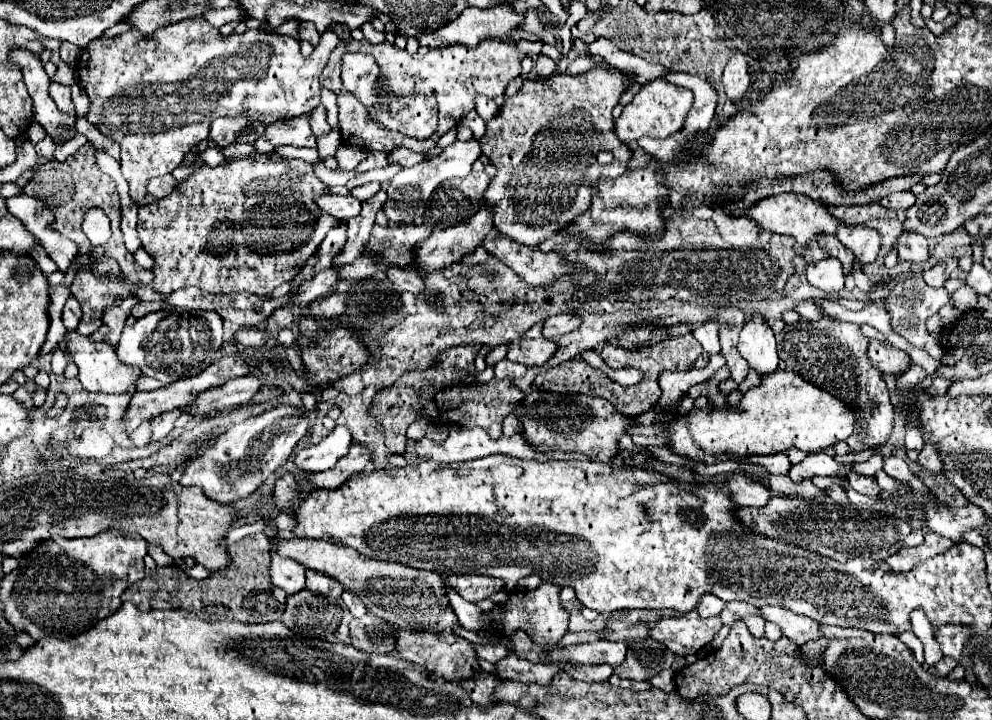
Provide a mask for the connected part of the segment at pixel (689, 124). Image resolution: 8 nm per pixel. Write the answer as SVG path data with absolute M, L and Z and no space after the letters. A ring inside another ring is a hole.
M670 73L666 79L690 89L694 94L693 105L686 117L686 125L680 133L682 139L692 139L696 133L708 131L714 119L714 109L718 105L718 95L712 83L702 77L694 77L686 73Z

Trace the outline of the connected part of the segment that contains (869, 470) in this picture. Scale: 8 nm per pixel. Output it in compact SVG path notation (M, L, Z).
M872 455L868 461L858 464L851 465L864 465L862 471L856 471L857 473L866 475L866 476L875 476L878 471L883 469L884 459L880 455Z

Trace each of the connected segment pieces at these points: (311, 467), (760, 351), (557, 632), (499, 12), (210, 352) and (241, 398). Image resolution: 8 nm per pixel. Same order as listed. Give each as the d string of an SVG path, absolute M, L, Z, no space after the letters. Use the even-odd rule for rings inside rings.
M338 425L324 441L318 445L310 445L302 451L296 453L294 465L298 471L304 473L318 473L318 471L328 471L336 465L340 457L344 457L350 449L350 431L346 425Z
M762 315L752 317L752 321L748 321L740 331L738 353L758 375L768 375L778 369L776 339L772 329L764 323Z
M542 583L534 591L512 591L508 607L496 607L494 611L484 613L486 623L492 629L498 629L502 633L512 633L516 629L528 631L532 641L544 649L554 647L560 637L568 631L568 613L560 607L560 587L552 583Z
M498 5L482 11L468 7L454 21L438 27L436 31L422 31L422 35L418 35L416 41L430 49L446 47L452 43L476 47L480 39L490 35L504 35L510 29L516 29L520 23L522 17L518 17L510 5Z
M156 311L122 329L116 355L120 363L142 367L144 375L168 385L178 379L194 377L198 371L204 371L208 365L212 365L214 355L220 353L222 343L222 317L218 317L214 311L202 311L190 321L176 321L172 317L164 319L164 311ZM152 325L156 327L152 329ZM214 329L220 329L220 333L212 333Z
M250 375L230 379L222 387L212 387L208 391L202 391L192 403L188 403L184 407L184 411L190 413L190 415L206 415L208 411L244 405L256 395L256 391L262 385L264 385L262 379L256 379L256 377L250 377Z

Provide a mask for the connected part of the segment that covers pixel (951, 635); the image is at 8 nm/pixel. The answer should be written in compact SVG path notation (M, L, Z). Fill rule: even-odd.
M942 627L942 631L938 633L938 643L942 647L942 653L946 657L952 657L956 661L960 661L962 657L962 649L964 649L964 641L972 637L972 631L962 631L962 627Z

